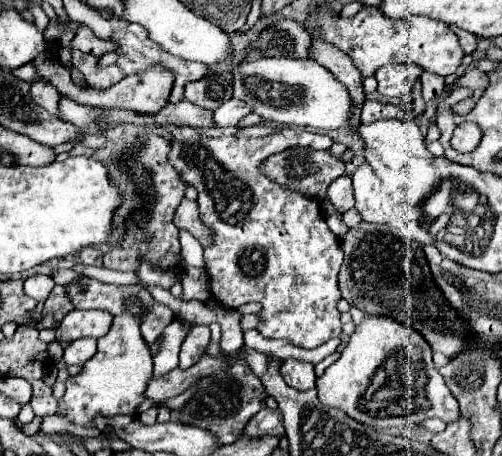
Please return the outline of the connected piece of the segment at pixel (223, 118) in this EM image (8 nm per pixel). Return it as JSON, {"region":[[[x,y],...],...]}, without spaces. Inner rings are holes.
{"region":[[[232,98],[232,100],[224,102],[224,104],[214,112],[214,122],[216,122],[216,126],[236,126],[236,124],[240,124],[240,120],[242,120],[244,116],[248,116],[250,112],[252,112],[252,108],[248,108],[246,102]]]}

